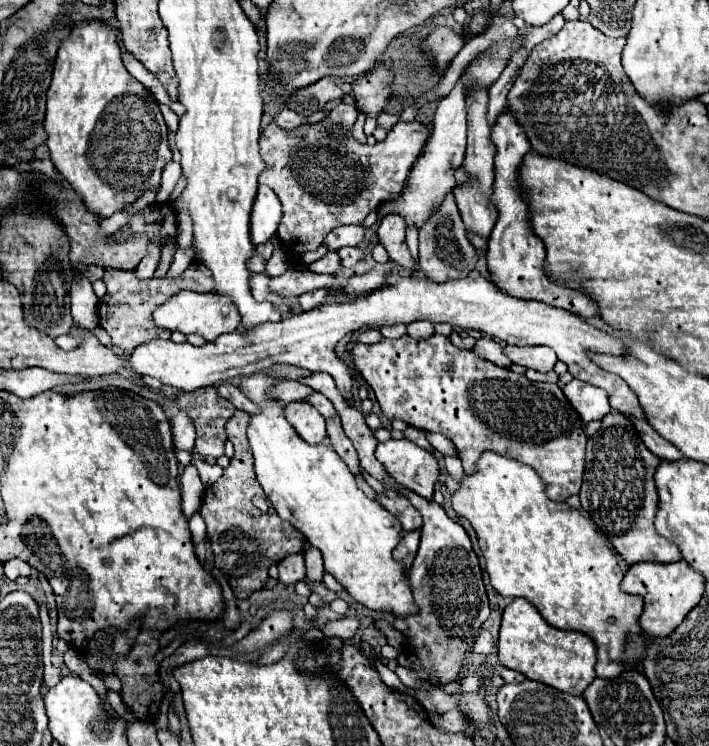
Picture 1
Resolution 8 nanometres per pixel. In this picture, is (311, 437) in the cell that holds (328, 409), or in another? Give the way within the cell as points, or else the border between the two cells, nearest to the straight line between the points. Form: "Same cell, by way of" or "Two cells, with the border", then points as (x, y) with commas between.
Two cells, with the border (303, 401), (315, 407), (315, 409), (317, 409), (317, 411), (319, 411), (319, 413), (321, 413), (321, 415), (323, 415), (323, 417), (326, 420)

